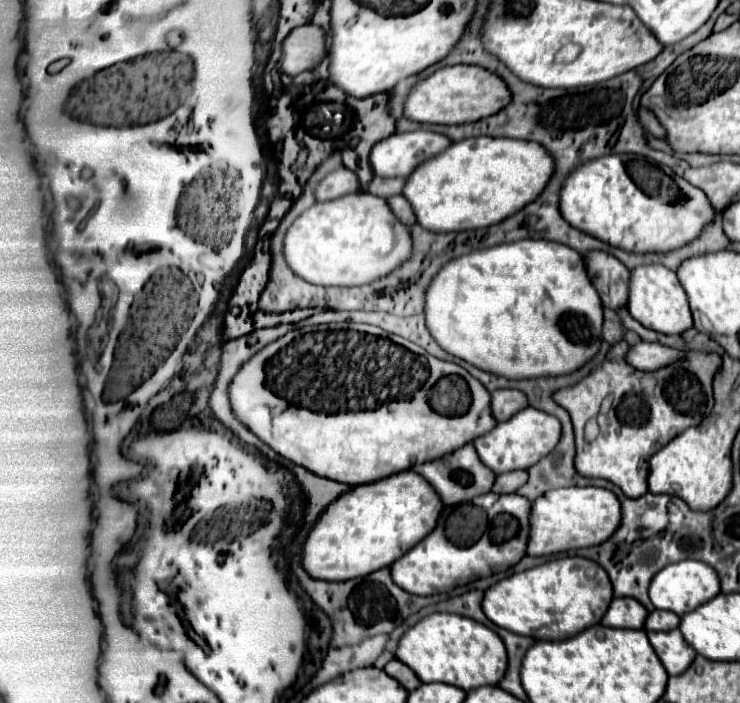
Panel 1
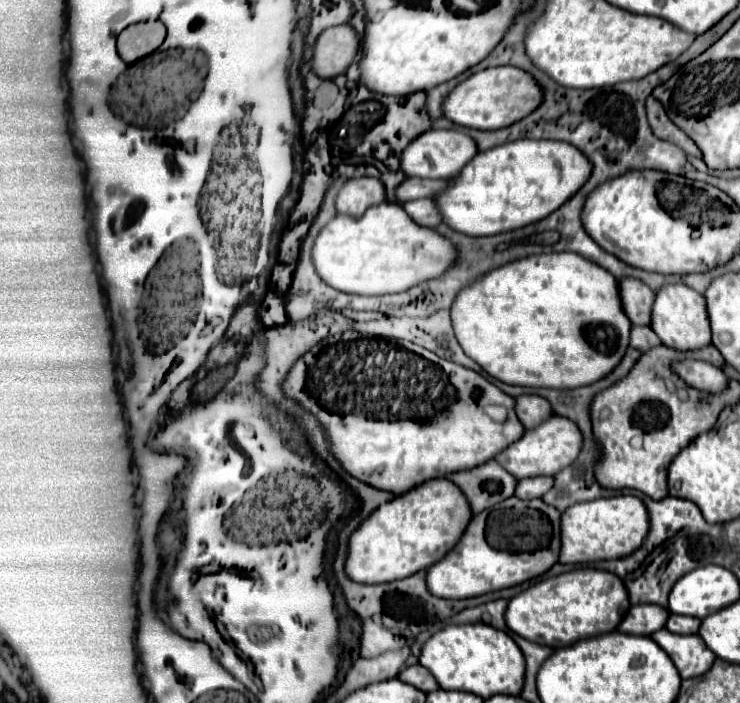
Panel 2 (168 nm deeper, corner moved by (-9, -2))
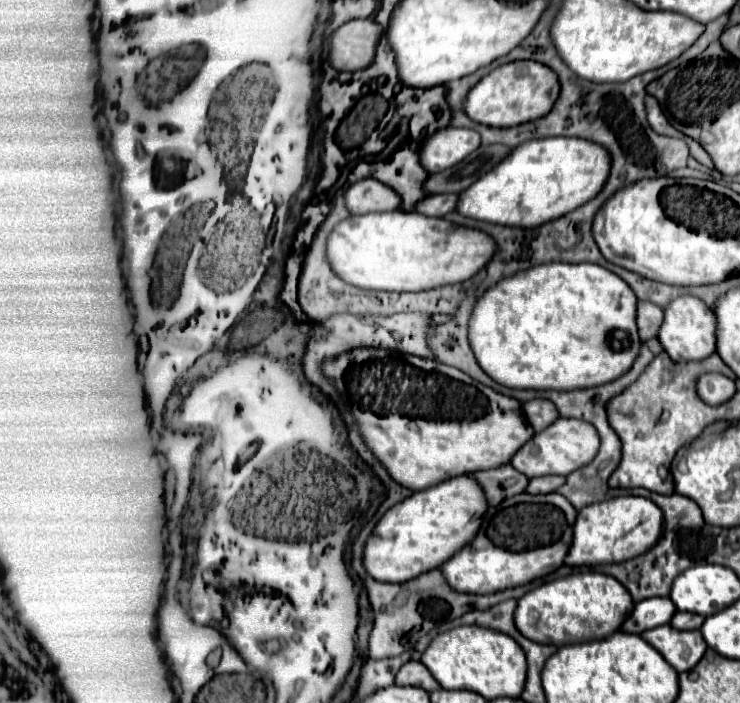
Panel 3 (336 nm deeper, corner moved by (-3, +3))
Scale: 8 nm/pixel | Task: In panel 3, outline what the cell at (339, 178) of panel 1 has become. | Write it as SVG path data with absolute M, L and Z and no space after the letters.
M364 178L356 184L352 184L344 192L346 206L352 214L370 214L370 212L392 212L400 210L400 196L386 184Z

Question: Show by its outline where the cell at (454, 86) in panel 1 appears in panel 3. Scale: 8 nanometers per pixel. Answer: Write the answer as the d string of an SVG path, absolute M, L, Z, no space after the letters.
M520 60L504 64L494 72L490 72L488 76L484 76L468 92L466 114L470 114L470 118L486 126L510 128L546 116L552 110L558 96L560 96L560 82L554 70L534 60Z

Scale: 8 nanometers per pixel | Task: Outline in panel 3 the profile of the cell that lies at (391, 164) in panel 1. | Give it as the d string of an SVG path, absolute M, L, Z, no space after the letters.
M450 126L430 136L424 142L420 150L420 162L430 174L442 172L462 162L462 158L472 154L478 146L480 146L480 134L476 130Z

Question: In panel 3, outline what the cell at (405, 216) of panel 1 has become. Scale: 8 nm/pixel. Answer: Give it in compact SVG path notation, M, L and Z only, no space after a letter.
M432 194L416 206L416 212L424 216L446 216L448 212L456 210L458 196L460 194Z

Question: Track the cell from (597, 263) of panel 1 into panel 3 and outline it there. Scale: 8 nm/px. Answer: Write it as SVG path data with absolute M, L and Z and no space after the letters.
M638 302L638 332L642 340L650 340L658 336L658 330L662 326L664 310L660 306L654 306L650 302Z

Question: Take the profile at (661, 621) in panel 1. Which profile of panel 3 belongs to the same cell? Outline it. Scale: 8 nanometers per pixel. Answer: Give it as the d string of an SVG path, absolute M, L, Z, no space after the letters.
M676 612L674 618L670 620L670 624L678 630L698 630L702 622L704 622L704 616L692 614L692 612Z

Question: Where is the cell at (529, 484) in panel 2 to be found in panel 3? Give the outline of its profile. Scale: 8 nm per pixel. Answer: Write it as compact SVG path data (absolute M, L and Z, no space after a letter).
M566 476L532 478L530 486L526 488L526 492L530 492L530 494L550 494L550 492L556 492L564 482L566 482Z

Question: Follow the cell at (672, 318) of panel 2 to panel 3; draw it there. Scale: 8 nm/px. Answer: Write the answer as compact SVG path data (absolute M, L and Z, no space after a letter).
M680 296L664 310L664 324L658 334L672 362L698 362L716 354L716 314L694 296Z

